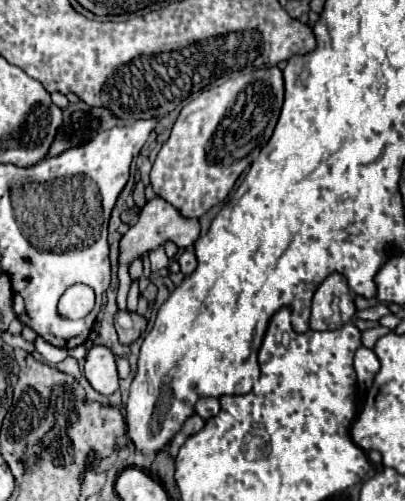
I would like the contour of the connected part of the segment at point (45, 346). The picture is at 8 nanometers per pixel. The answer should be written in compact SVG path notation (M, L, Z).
M41 337L37 339L35 349L37 349L37 353L39 353L47 363L53 363L53 365L57 365L57 363L61 363L61 361L67 359L67 349L53 347L53 345L49 345L47 341L43 341Z

